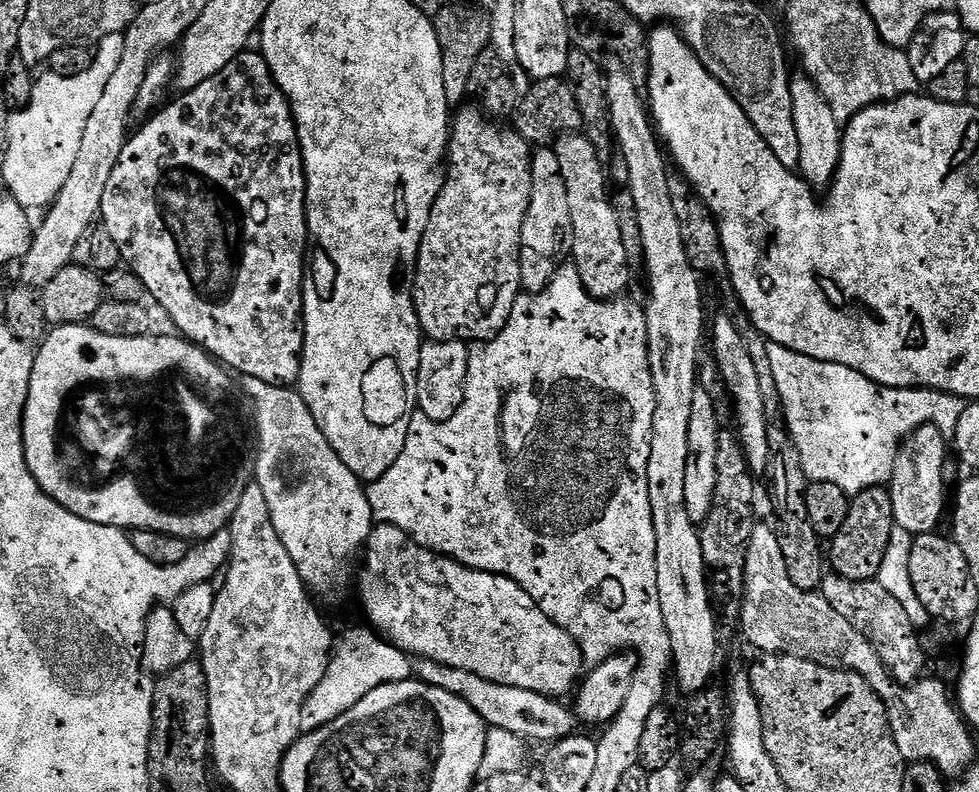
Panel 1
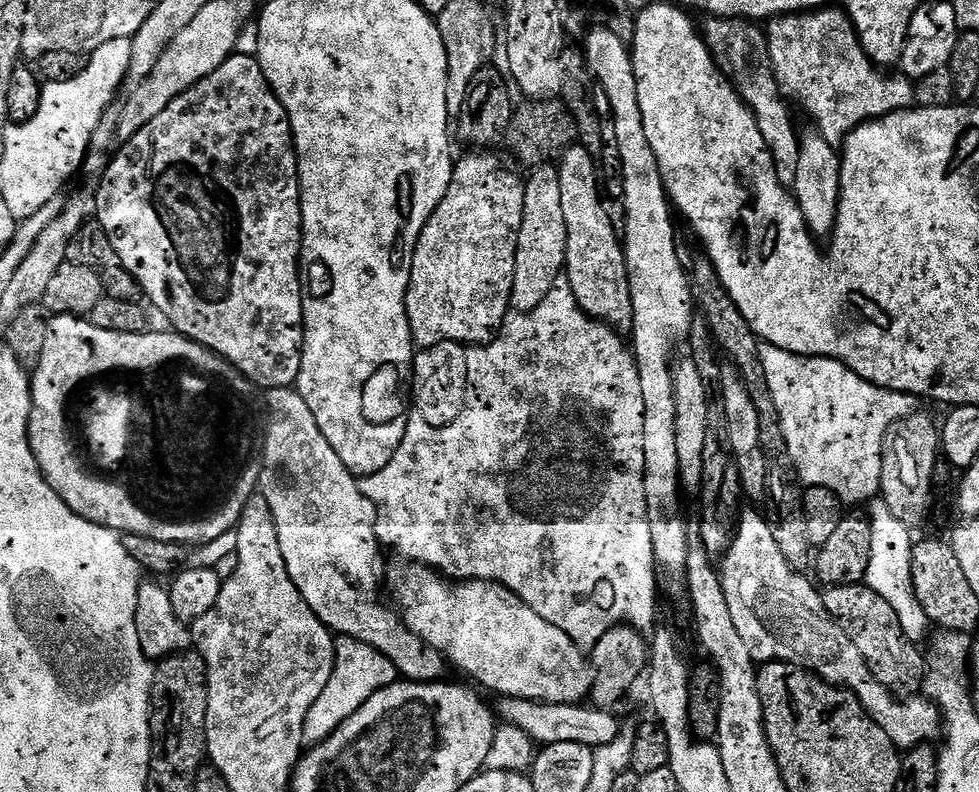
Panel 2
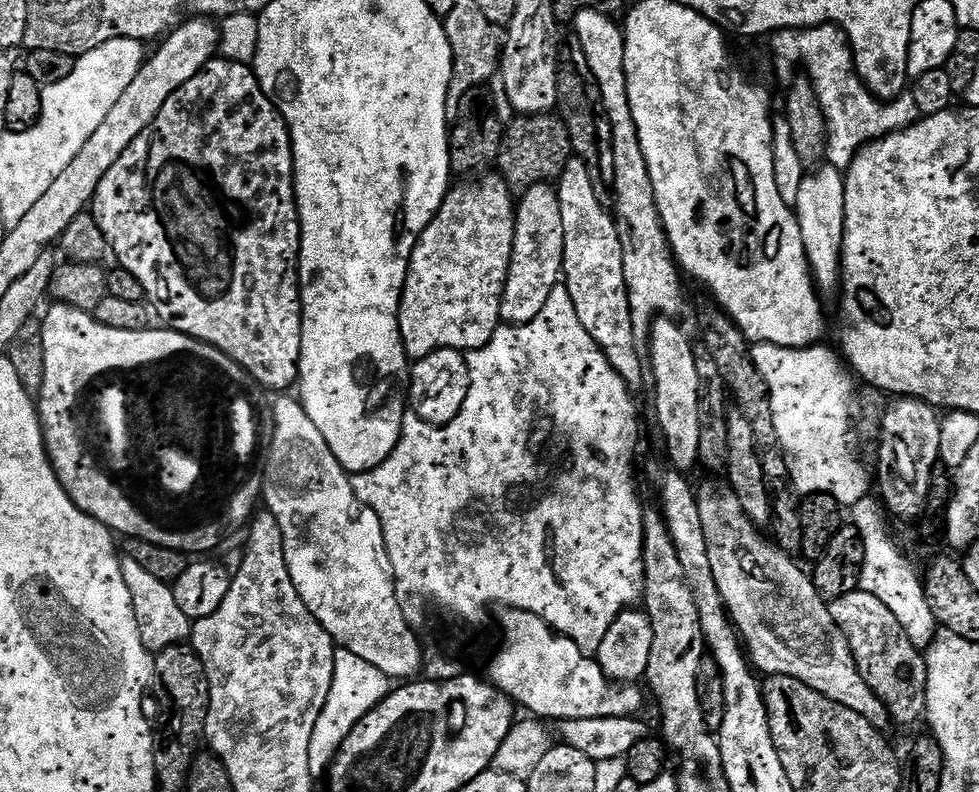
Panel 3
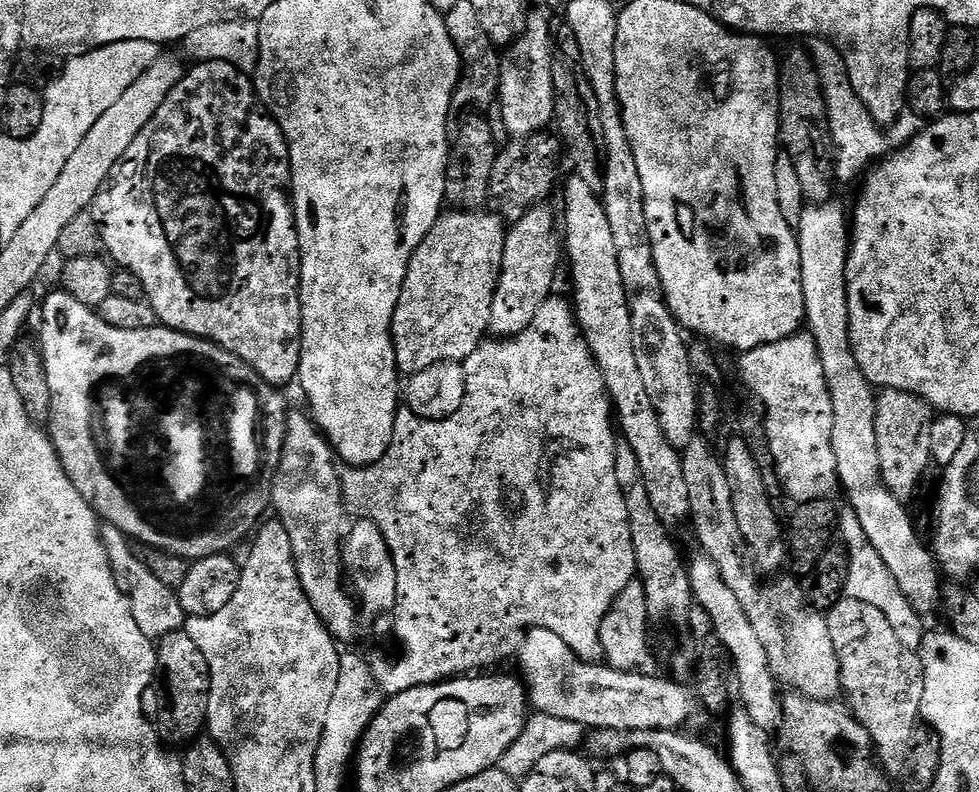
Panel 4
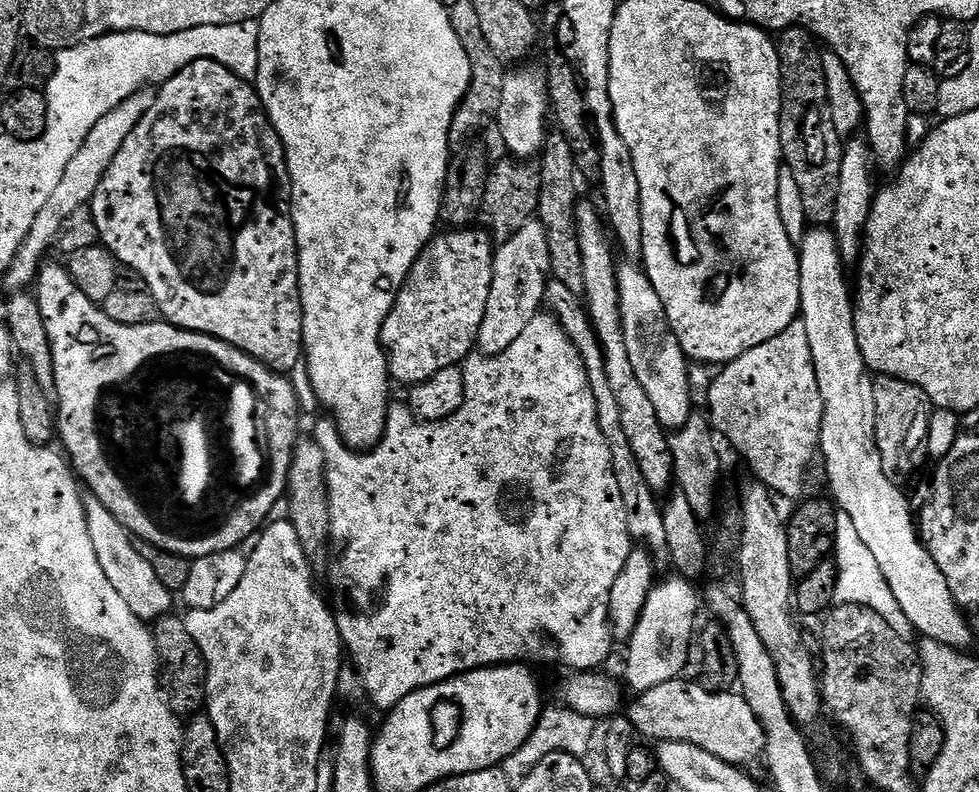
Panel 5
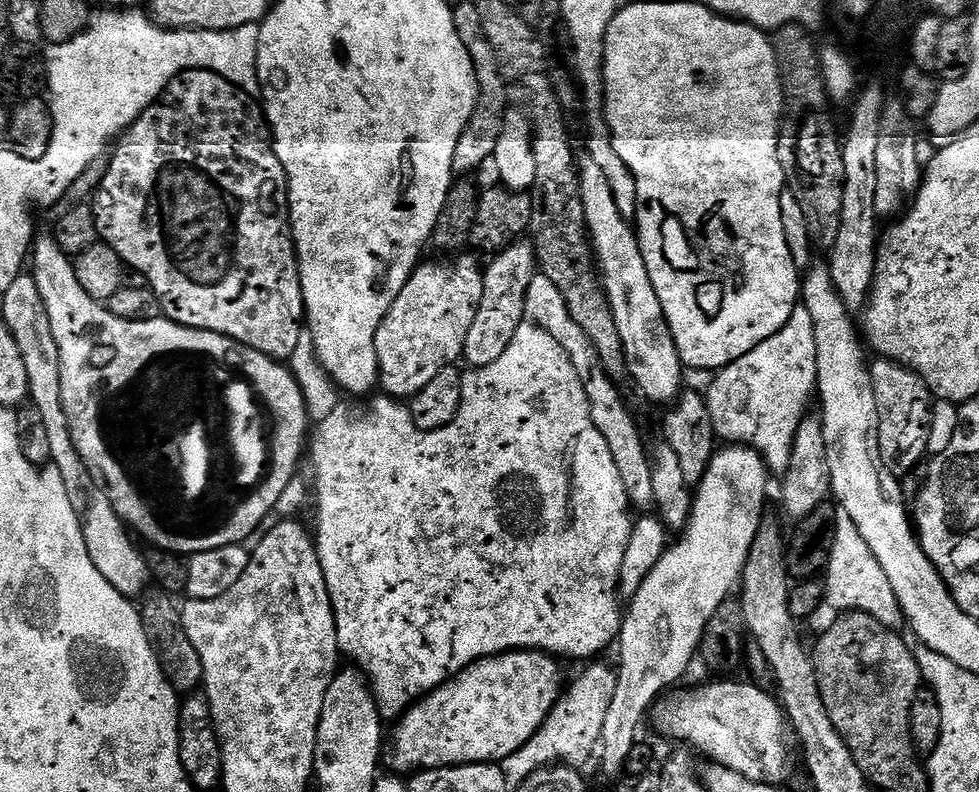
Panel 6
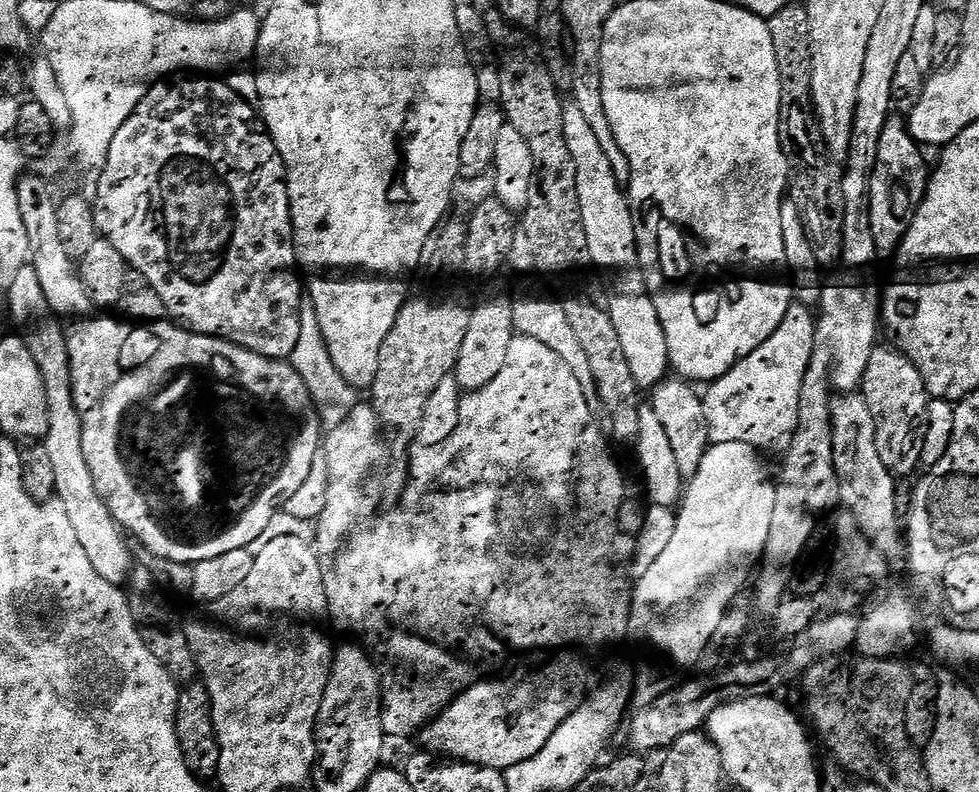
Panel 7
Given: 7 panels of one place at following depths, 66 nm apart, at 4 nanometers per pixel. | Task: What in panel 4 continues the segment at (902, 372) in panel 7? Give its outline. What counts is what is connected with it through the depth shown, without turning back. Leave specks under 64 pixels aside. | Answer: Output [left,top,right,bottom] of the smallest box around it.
[874,388,934,502]

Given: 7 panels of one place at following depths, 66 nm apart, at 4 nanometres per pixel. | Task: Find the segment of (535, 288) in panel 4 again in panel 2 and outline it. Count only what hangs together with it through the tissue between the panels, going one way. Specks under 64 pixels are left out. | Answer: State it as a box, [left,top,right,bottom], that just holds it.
[511,163,566,313]

